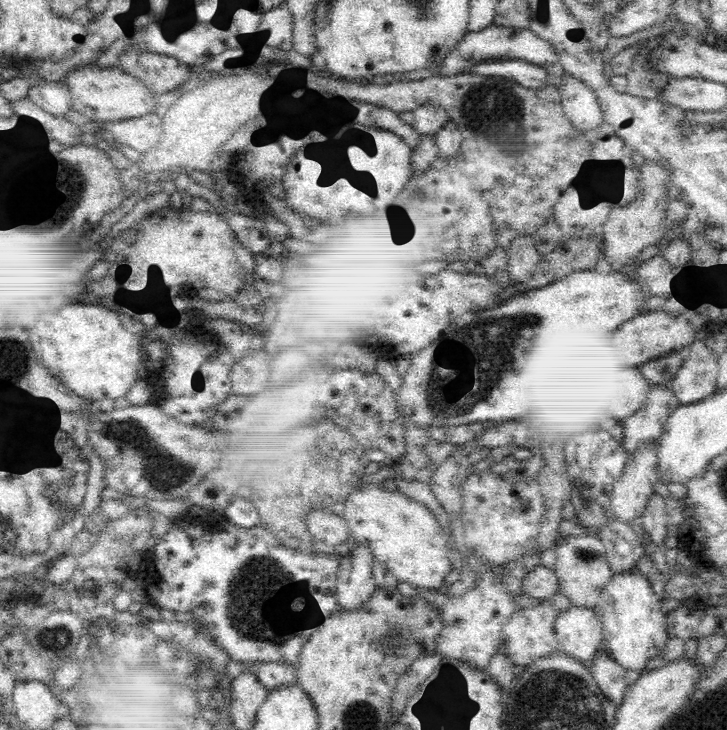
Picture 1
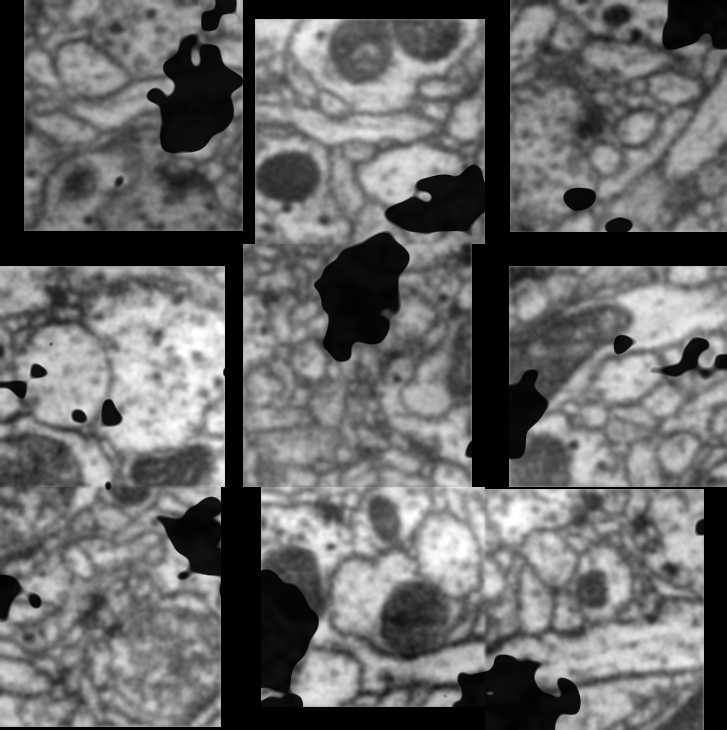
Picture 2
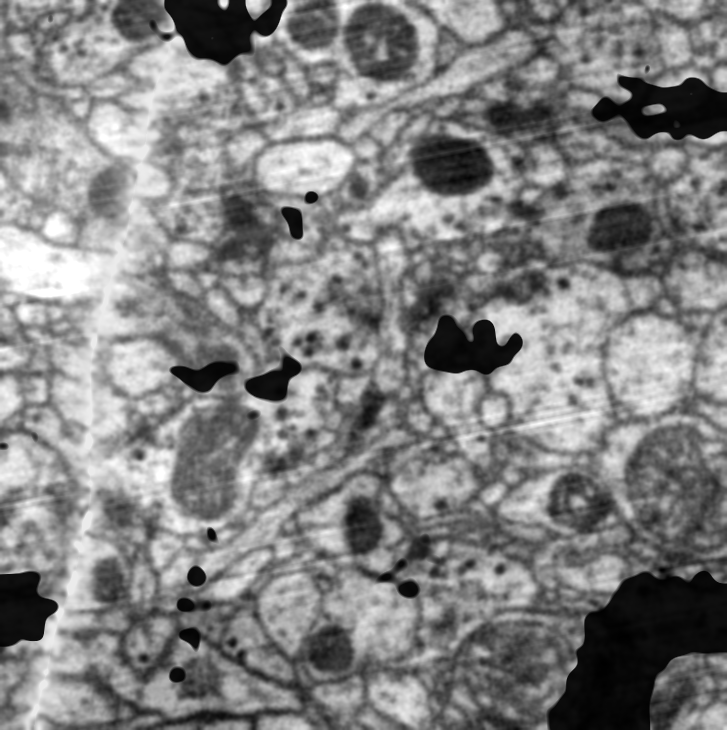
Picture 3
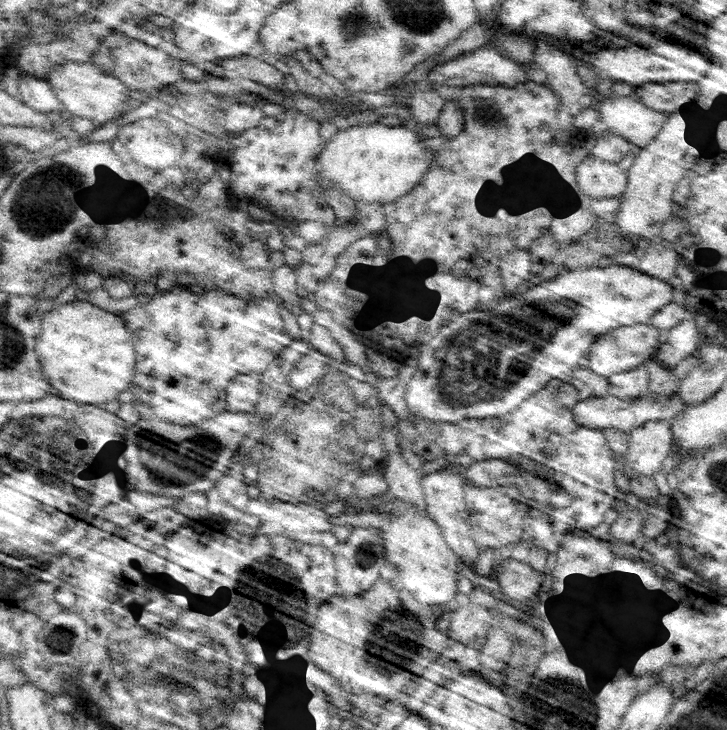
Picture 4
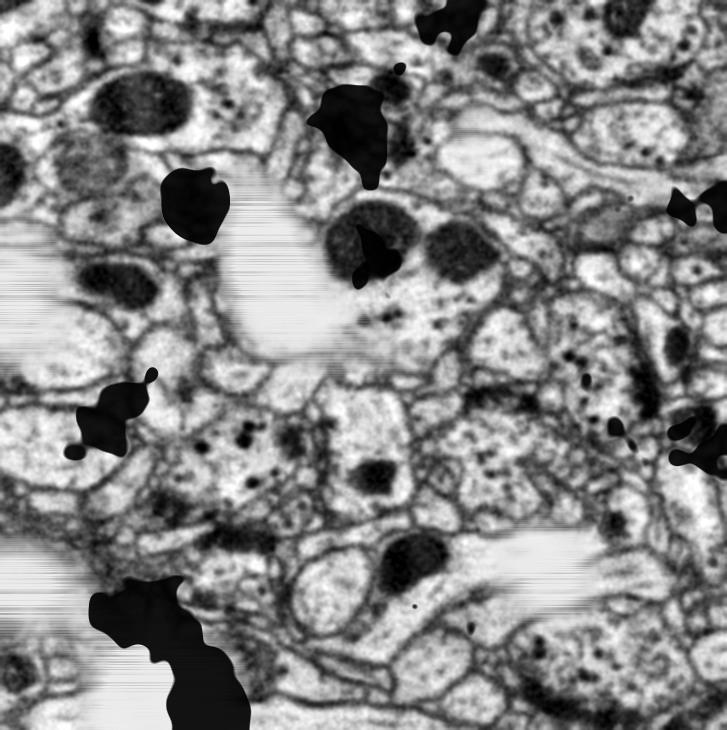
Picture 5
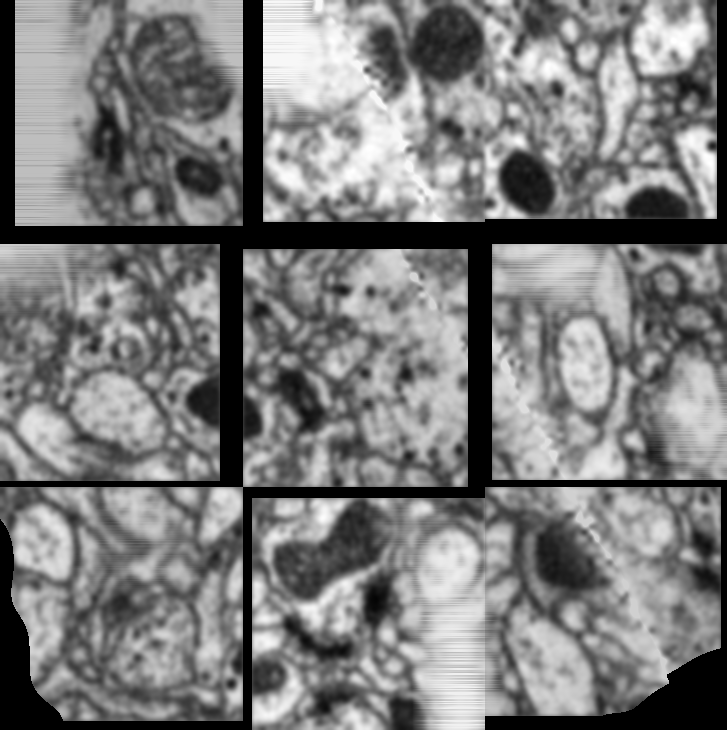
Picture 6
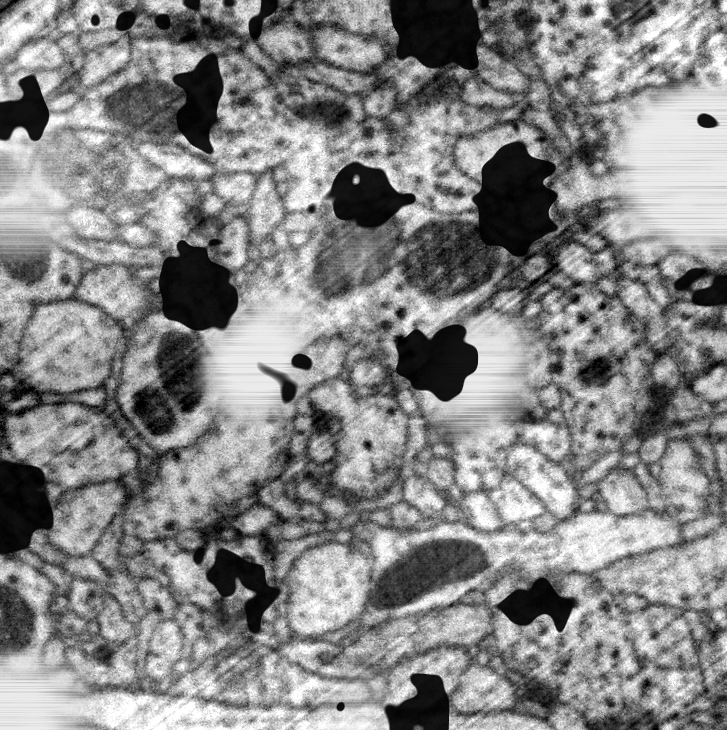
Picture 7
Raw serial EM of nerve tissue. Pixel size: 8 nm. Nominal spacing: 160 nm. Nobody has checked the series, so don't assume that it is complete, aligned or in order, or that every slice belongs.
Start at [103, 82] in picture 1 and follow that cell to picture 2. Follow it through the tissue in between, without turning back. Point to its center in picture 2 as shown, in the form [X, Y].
[82, 65]

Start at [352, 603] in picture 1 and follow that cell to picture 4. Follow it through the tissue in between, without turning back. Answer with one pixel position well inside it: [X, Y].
[359, 560]

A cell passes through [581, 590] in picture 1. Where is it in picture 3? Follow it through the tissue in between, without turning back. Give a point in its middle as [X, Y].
[161, 547]

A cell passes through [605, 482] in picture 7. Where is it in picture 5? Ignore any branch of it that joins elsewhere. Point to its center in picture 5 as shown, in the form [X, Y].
[628, 513]

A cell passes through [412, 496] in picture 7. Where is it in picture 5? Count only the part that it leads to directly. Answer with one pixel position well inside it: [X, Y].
[430, 510]

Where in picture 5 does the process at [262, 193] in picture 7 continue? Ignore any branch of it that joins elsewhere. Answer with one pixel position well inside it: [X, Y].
[278, 165]

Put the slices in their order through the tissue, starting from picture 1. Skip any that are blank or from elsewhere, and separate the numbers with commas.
1, 4, 2, 3, 6, 5, 7

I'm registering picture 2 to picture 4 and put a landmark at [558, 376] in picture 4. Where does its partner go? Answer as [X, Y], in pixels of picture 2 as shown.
[582, 398]

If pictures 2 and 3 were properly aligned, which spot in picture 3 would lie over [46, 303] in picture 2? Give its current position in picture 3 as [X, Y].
[661, 291]

